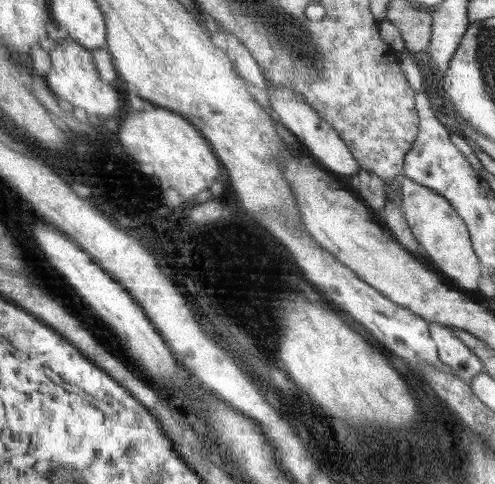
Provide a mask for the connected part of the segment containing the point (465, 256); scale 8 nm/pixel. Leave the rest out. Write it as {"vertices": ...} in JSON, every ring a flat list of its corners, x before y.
{"vertices":[[409,178,404,179,400,194,402,194,400,207,403,216,422,246,422,253,428,262,436,266,436,269,452,280,456,286,470,288,468,292,478,292,479,258,474,254,467,223,460,219,455,207,443,195,436,194,431,188]]}

